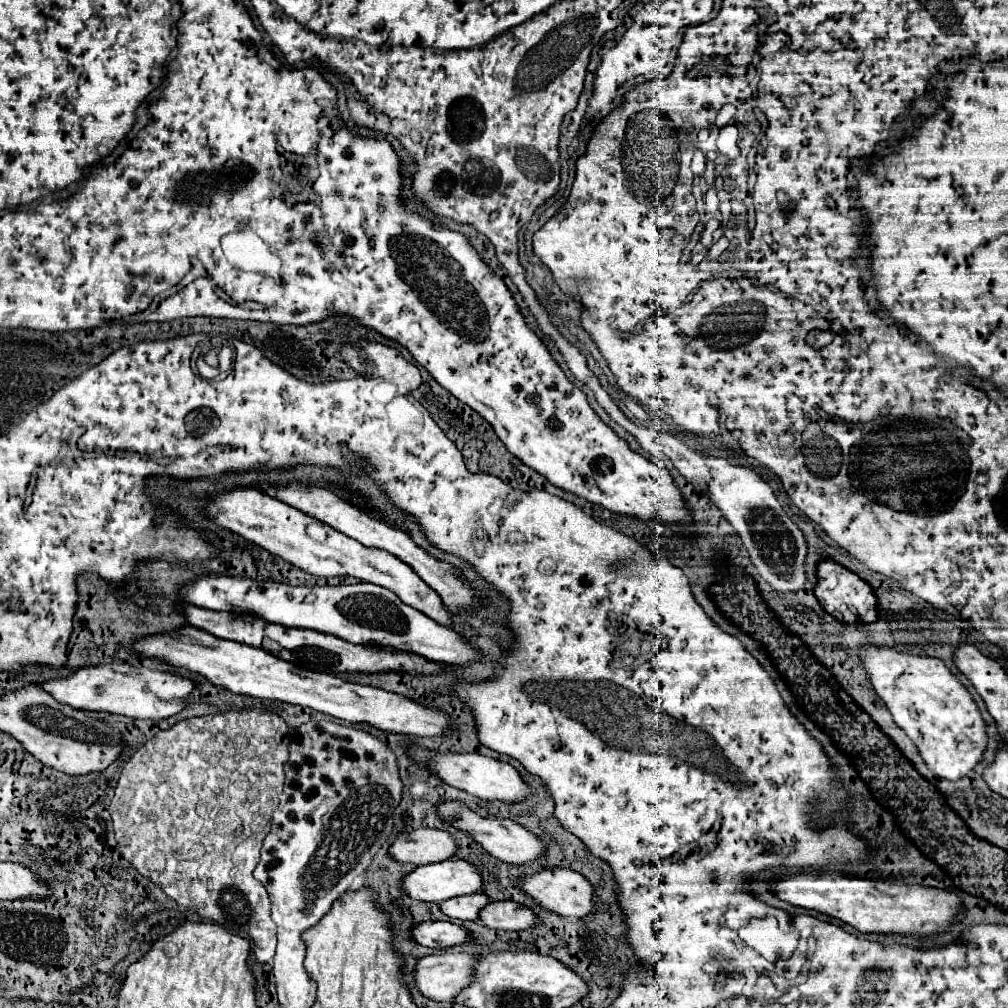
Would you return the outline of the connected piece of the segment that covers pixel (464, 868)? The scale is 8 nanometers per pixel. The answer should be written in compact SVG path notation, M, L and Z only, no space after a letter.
M443 860L417 866L401 878L401 888L409 898L421 902L443 902L453 896L473 894L481 888L481 876L465 860Z

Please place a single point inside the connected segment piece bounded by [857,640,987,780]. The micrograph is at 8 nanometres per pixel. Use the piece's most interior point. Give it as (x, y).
(927, 702)

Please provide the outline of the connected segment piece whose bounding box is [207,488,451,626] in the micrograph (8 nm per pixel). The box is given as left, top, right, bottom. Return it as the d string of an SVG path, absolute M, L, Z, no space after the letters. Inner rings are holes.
M239 488L227 494L219 494L213 496L209 500L207 506L207 516L227 528L233 530L235 534L243 536L245 540L269 550L275 556L281 556L283 560L295 564L297 568L315 574L315 576L353 576L359 578L361 582L371 582L377 586L383 586L391 592L395 592L405 604L415 606L415 610L423 612L425 616L433 618L437 624L443 626L451 626L451 618L449 612L443 608L441 598L435 594L435 590L431 590L413 570L411 566L407 566L405 562L401 562L397 556L393 556L391 552L383 552L379 548L369 548L363 546L361 542L345 536L343 532L315 520L313 516L303 514L301 510L279 502L259 490L253 488ZM309 524L321 524L327 532L325 540L315 540L307 534L307 526Z

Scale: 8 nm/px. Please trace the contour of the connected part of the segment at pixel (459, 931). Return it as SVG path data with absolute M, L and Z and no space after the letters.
M419 922L411 928L411 938L427 948L445 950L455 944L463 944L469 938L469 932L453 922Z

